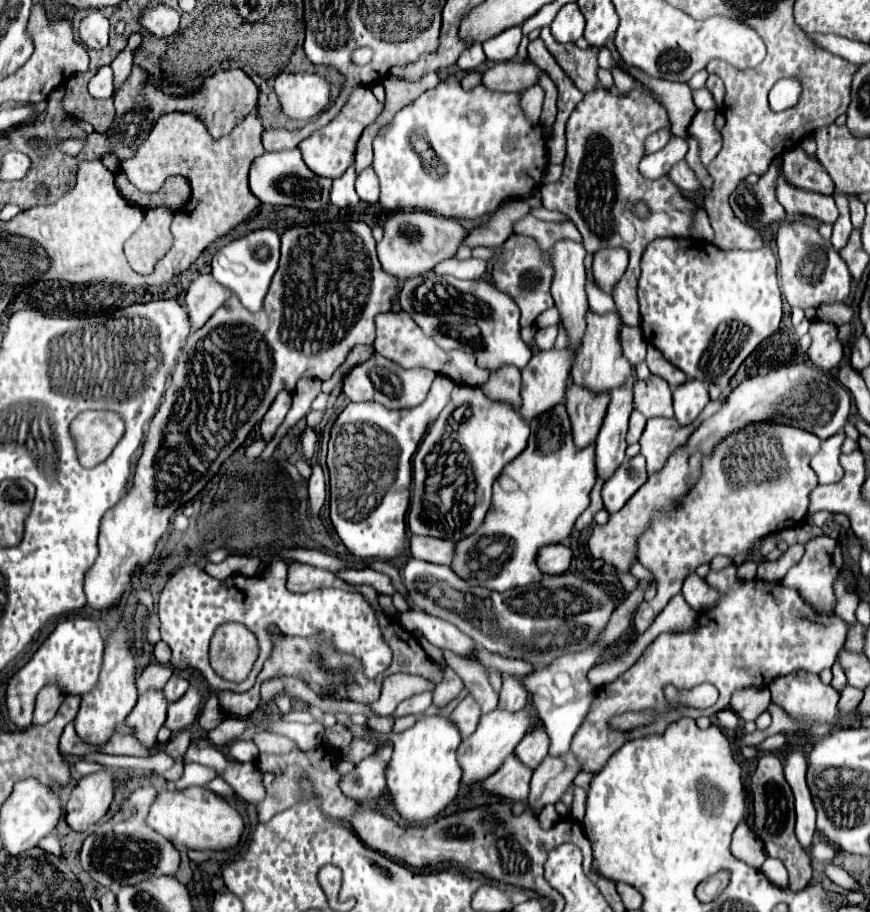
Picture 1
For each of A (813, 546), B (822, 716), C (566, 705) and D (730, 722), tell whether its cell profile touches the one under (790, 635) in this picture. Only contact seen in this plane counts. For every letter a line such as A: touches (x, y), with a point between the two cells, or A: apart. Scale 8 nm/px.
A: touches (805, 598)
B: touches (792, 672)
C: touches (584, 721)
D: touches (720, 711)

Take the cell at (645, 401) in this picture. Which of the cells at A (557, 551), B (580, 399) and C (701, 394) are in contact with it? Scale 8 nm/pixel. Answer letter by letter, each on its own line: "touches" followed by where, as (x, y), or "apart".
A: apart
B: apart
C: touches (672, 403)

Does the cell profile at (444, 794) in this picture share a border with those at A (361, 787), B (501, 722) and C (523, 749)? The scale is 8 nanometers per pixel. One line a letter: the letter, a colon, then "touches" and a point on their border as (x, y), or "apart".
A: touches (388, 764)
B: touches (458, 761)
C: apart

